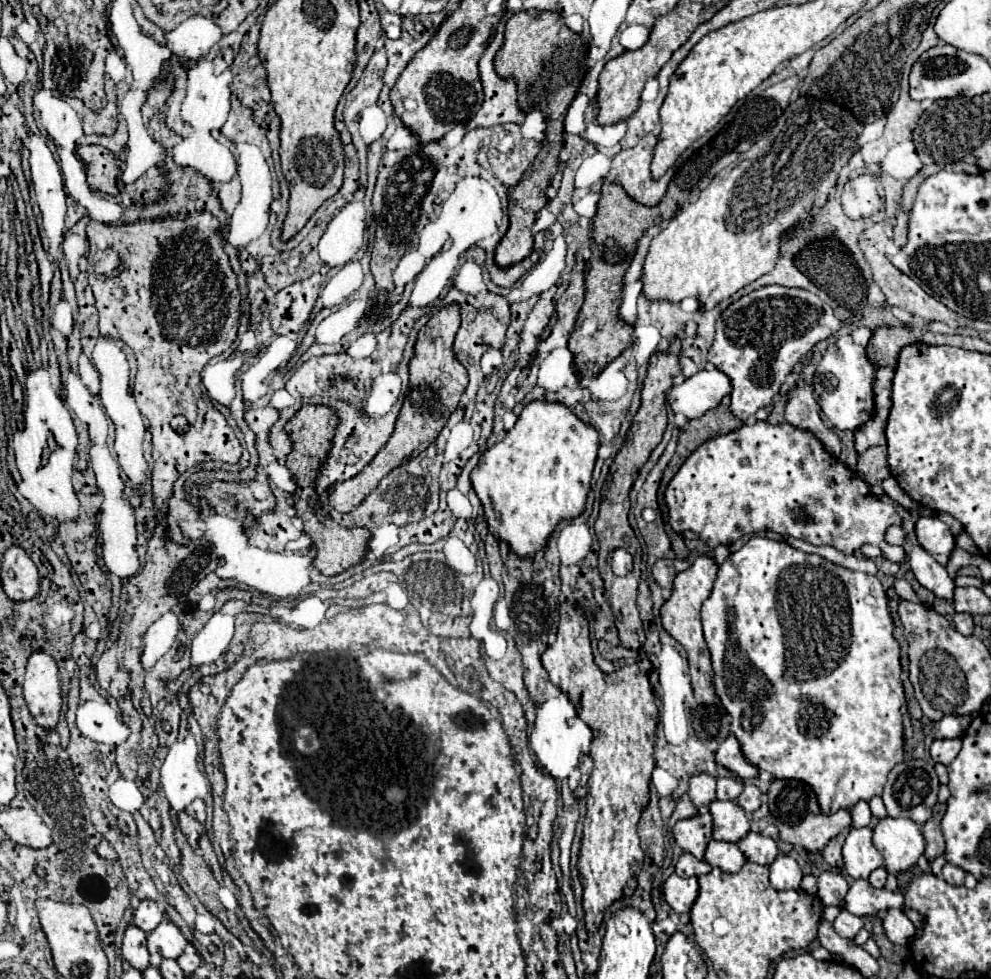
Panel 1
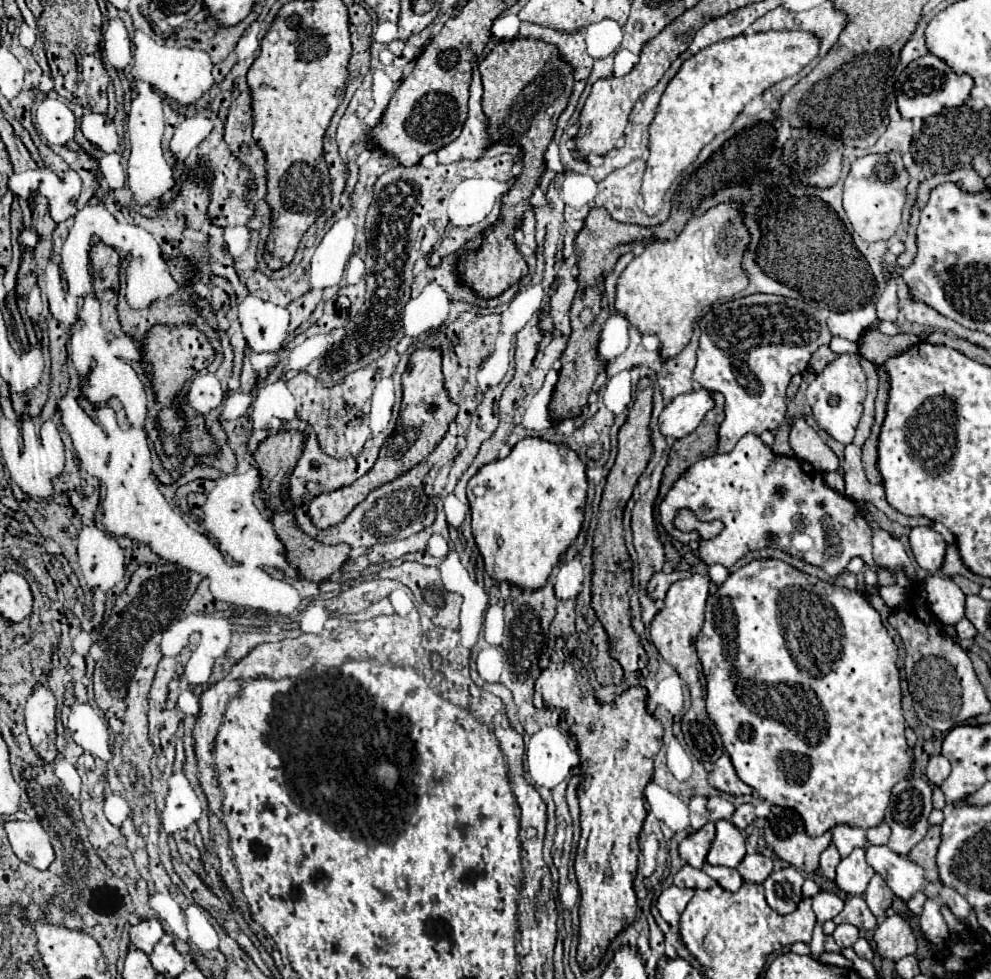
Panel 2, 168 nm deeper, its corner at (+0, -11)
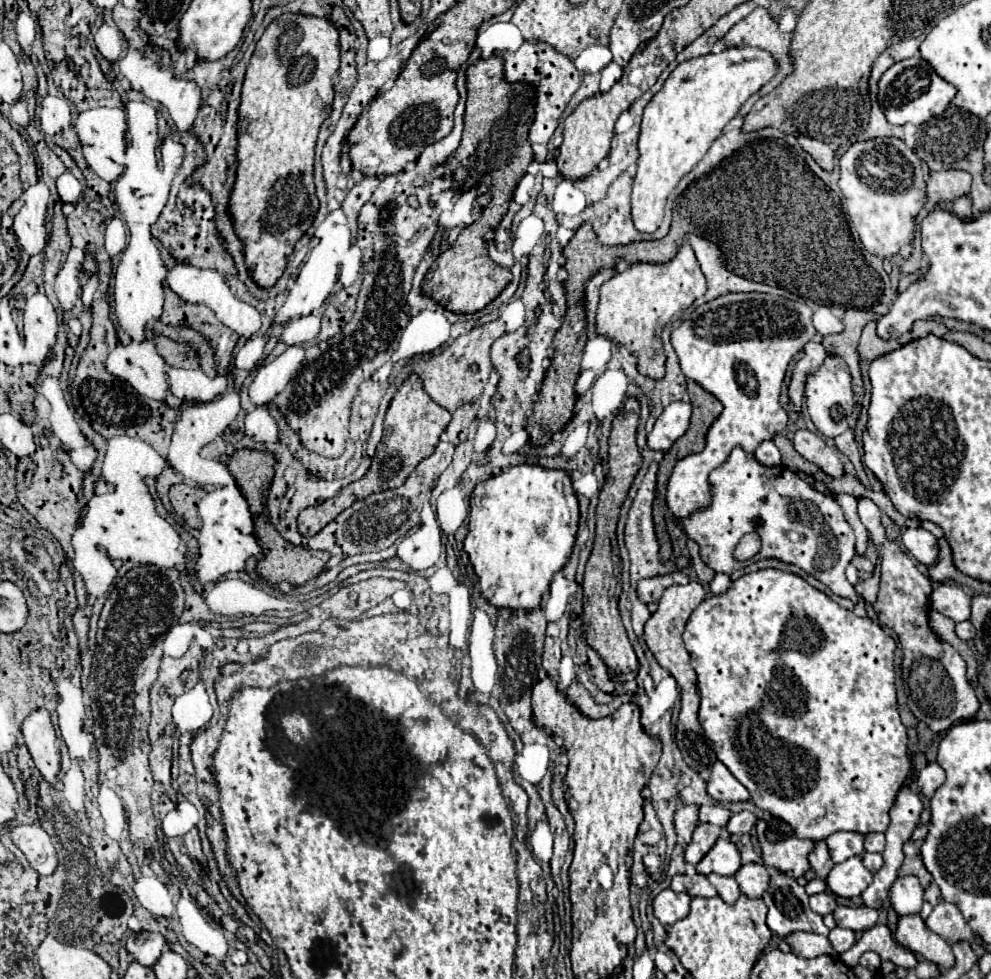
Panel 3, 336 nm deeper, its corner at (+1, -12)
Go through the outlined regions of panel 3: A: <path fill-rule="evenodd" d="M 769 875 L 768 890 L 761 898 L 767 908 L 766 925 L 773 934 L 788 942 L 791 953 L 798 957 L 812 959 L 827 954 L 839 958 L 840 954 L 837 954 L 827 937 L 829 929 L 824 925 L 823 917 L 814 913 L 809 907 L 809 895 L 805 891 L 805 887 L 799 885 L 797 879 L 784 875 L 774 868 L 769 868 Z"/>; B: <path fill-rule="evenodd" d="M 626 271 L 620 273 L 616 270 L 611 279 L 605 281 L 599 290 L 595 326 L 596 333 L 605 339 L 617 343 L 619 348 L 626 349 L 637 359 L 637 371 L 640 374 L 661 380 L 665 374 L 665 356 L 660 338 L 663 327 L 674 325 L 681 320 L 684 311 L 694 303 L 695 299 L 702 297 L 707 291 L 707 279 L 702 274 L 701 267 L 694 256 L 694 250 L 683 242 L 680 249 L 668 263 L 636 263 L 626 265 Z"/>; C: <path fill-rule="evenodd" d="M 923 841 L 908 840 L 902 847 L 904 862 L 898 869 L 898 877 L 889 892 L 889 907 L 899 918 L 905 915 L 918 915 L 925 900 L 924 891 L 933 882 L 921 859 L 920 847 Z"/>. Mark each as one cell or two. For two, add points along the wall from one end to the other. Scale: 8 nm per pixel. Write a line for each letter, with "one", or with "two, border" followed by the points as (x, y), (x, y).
A: two, border (826, 936), (813, 932), (795, 931), (782, 937)
B: one
C: two, border (899, 876), (914, 875), (924, 890)

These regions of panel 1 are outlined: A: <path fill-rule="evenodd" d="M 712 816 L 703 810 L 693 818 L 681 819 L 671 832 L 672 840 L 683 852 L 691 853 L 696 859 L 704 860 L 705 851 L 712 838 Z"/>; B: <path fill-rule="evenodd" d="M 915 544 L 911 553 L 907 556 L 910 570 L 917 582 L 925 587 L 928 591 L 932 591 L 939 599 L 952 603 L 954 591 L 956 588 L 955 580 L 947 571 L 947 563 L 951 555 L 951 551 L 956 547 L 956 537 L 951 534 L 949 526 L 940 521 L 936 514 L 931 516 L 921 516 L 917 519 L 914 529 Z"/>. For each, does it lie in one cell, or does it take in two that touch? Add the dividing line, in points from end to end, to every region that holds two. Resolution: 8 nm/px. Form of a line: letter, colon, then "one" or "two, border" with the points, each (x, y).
A: one
B: two, border (915, 543), (922, 546), (938, 562), (945, 566)

